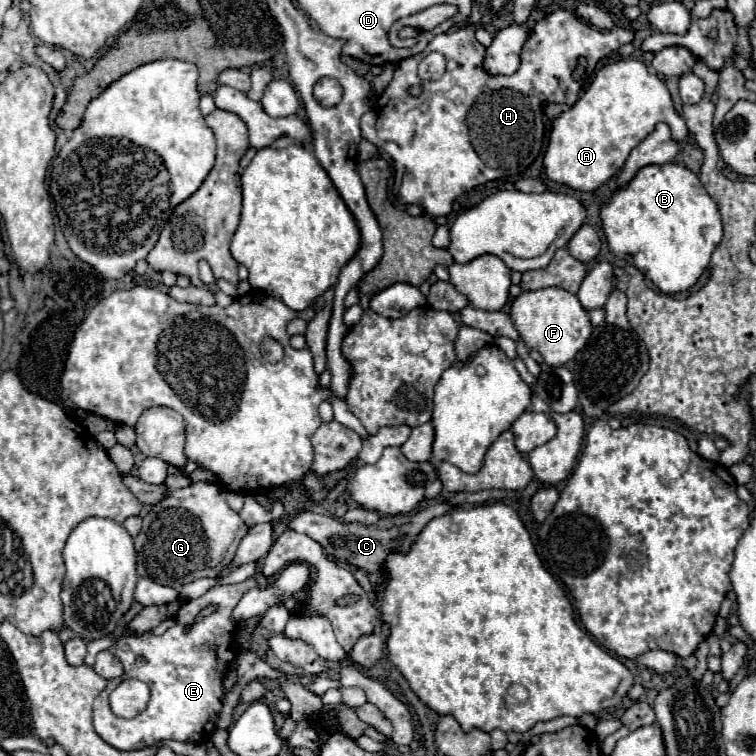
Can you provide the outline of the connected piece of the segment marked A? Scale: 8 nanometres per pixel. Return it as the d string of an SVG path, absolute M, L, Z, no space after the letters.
M617 60L597 70L579 100L551 122L543 168L549 180L573 190L591 192L609 182L625 164L631 150L645 140L657 122L669 124L677 142L687 138L685 120L675 112L667 86L639 60Z

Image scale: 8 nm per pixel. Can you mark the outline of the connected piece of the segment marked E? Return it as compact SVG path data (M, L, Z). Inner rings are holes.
M249 578L241 584L231 586L213 586L201 598L185 602L177 616L177 624L169 628L161 636L153 636L151 632L139 636L123 636L117 640L115 656L123 664L123 674L107 682L105 690L95 698L93 704L93 726L95 732L117 750L141 750L153 746L157 740L181 740L181 742L205 742L215 732L215 720L221 710L223 696L223 672L225 666L233 660L217 658L215 642L225 642L233 632L233 622L229 622L229 614L239 602L245 590L253 588L257 582ZM207 606L215 606L217 610L201 620L195 620L199 612ZM189 622L195 622L189 626ZM213 638L213 640L209 640ZM137 678L151 688L151 700L147 708L135 718L119 718L109 708L109 692L121 684L121 680Z

